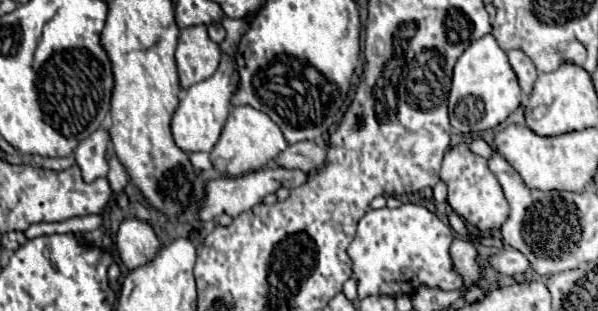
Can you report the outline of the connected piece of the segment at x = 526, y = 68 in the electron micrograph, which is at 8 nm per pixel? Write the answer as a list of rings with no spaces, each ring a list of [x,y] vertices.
[[[510,50],[510,52],[508,52],[508,58],[510,58],[512,70],[514,70],[516,76],[518,76],[518,82],[520,82],[522,92],[524,92],[524,94],[530,94],[530,90],[532,90],[532,86],[534,86],[534,82],[536,82],[536,76],[538,76],[536,66],[534,66],[532,60],[530,60],[524,52],[520,52],[520,50]]]

